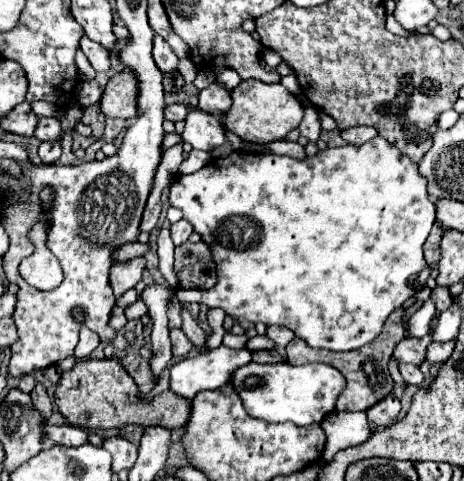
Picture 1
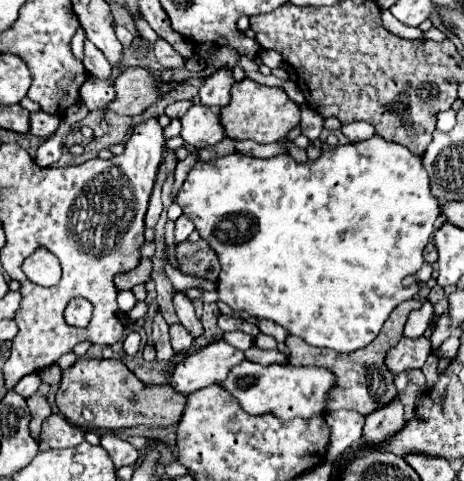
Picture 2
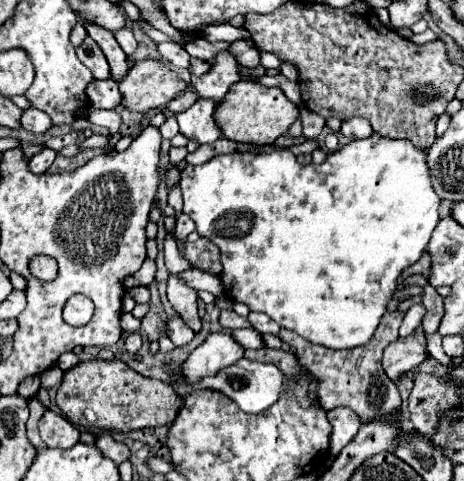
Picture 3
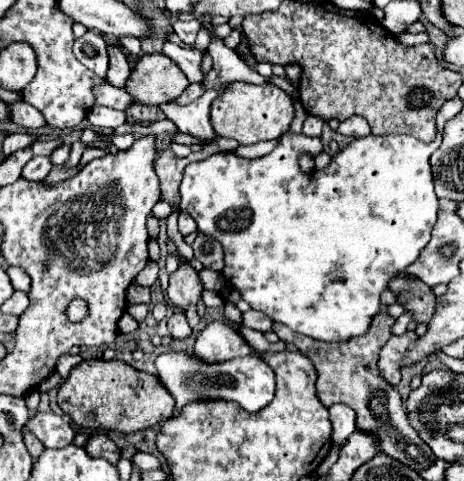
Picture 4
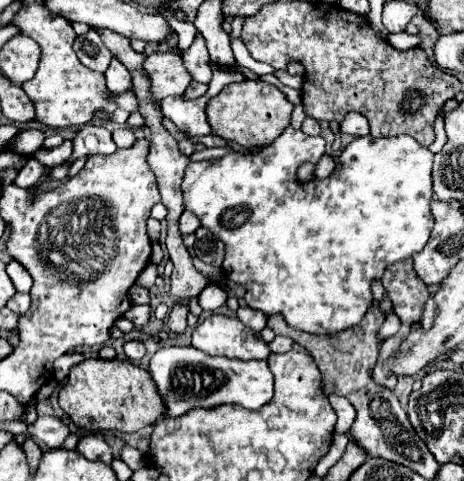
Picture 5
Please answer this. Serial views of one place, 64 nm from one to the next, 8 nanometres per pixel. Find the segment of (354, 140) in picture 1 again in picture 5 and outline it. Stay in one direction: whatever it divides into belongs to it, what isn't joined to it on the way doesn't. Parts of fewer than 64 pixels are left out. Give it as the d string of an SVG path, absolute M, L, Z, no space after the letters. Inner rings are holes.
M350 112L342 122L340 122L340 134L350 134L350 136L366 136L370 132L368 128L368 120L358 114L358 112Z

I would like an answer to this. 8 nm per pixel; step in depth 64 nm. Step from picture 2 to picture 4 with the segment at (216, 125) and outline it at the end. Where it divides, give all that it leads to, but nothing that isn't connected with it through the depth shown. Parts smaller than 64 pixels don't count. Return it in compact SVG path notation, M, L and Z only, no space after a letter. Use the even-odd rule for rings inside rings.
M204 92L196 102L188 106L178 106L176 102L168 102L162 104L160 108L166 114L166 118L170 118L178 126L180 132L210 142L216 138L216 132L210 124L210 106L214 98L216 92Z

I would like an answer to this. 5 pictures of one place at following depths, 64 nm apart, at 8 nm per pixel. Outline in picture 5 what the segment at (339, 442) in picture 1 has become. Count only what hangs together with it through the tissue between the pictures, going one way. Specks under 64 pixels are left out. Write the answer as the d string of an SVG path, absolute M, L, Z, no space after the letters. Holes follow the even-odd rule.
M330 396L328 400L330 400L330 406L334 408L334 412L336 412L336 416L338 416L338 420L336 420L336 430L334 430L334 432L336 432L336 434L348 434L352 422L354 422L354 418L356 418L356 412L354 412L352 404L350 404L348 400L340 398L340 396Z

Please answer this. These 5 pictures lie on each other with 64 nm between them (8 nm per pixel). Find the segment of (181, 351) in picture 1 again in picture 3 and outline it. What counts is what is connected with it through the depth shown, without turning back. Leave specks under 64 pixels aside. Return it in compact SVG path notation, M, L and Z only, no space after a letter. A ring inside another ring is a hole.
M172 318L166 324L166 328L168 328L168 336L174 342L174 346L186 346L194 338L194 332L188 330L188 326L180 318Z

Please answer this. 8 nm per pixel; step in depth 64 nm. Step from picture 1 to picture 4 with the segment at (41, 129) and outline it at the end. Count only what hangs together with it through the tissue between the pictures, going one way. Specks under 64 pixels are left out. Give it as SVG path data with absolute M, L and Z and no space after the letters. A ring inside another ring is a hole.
M26 102L12 104L12 120L18 126L26 128L26 130L38 130L38 128L46 126L44 116L36 108L32 108L30 104L26 104Z

